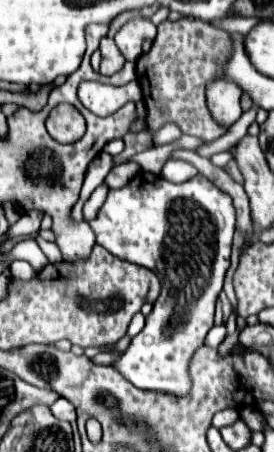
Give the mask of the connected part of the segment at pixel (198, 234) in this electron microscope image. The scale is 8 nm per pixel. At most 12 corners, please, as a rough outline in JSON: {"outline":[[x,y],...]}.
{"outline":[[138,172],[88,224],[162,292],[112,366],[188,394],[230,266],[232,198]]}

